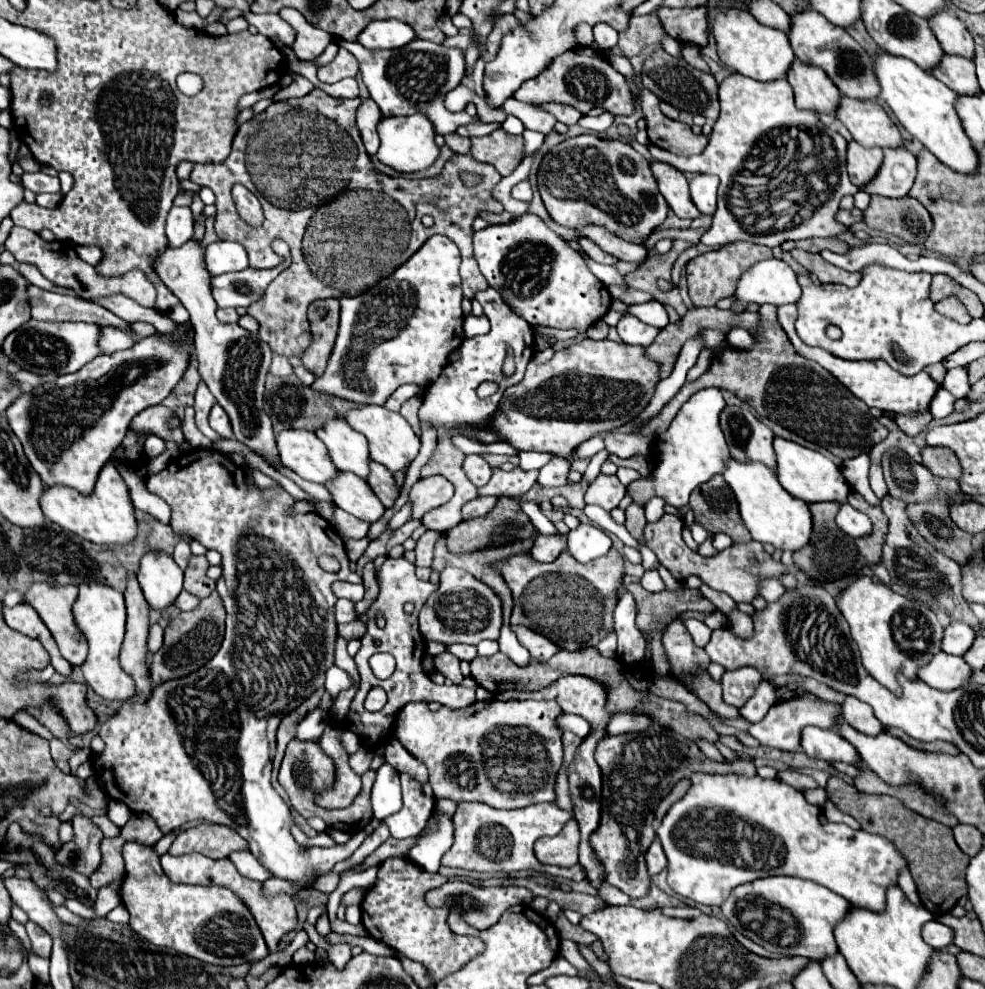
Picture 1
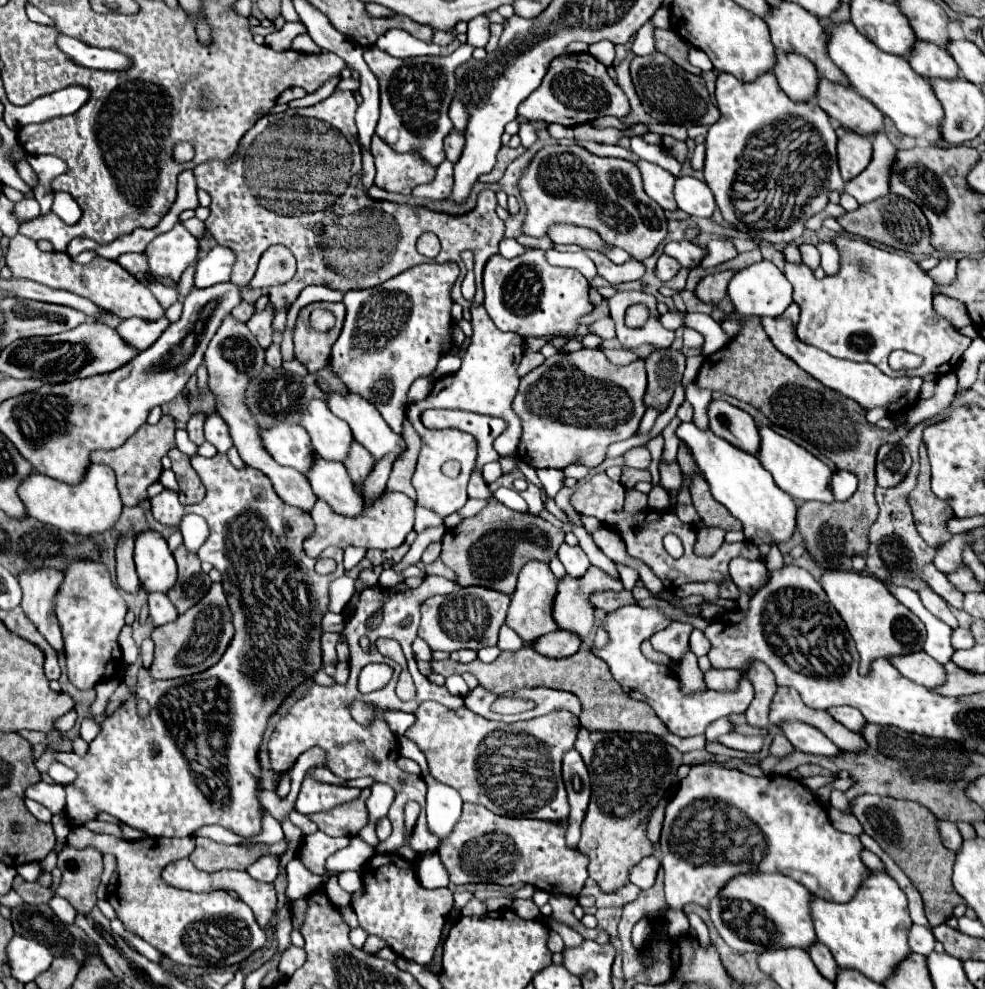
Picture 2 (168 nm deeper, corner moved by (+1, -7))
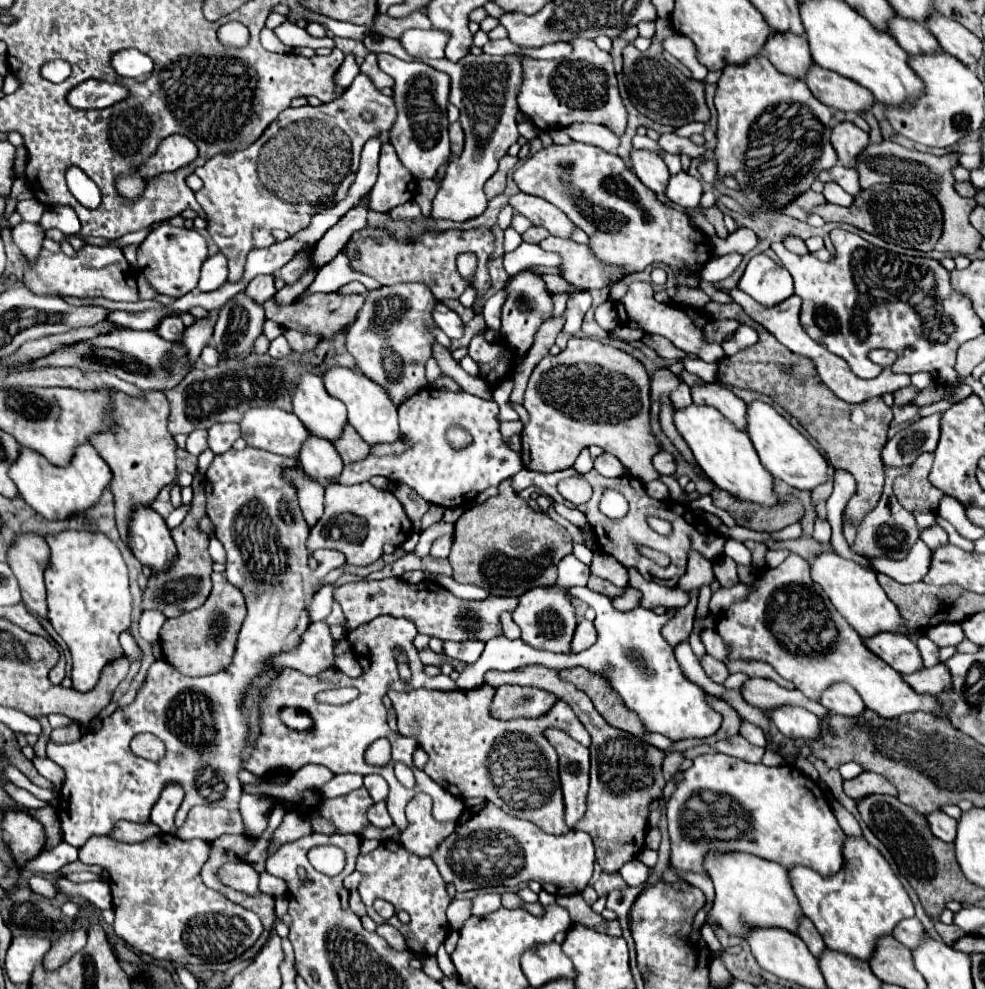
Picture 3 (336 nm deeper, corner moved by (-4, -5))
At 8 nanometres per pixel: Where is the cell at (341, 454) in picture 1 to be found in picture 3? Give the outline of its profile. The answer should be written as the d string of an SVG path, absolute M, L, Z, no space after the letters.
M304 374L300 384L292 396L294 414L304 422L304 426L318 434L318 438L326 438L330 442L342 436L344 426L348 424L346 406L332 398L320 376Z

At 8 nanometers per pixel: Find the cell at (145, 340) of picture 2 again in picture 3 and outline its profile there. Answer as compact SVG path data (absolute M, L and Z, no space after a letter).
M168 316L158 324L158 330L154 330L154 332L164 340L178 340L184 332L184 324L176 316Z

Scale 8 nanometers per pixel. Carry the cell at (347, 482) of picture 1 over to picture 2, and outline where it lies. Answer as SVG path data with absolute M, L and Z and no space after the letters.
M313 456L307 478L317 498L329 502L335 512L341 512L345 516L355 516L361 512L363 498L355 492L353 480L349 480L349 474L341 462Z

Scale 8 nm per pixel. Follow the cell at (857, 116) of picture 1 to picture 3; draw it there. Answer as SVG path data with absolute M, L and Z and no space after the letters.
M816 64L806 74L806 84L812 94L832 110L862 114L868 112L874 104L874 96L866 88Z

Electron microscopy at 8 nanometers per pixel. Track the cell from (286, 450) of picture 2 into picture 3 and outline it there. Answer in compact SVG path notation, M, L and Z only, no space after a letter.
M252 408L240 422L242 438L248 446L268 450L298 460L298 450L306 442L306 426L292 412L280 408Z

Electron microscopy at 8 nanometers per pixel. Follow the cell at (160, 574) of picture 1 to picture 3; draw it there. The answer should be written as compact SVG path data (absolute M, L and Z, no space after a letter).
M148 506L134 510L128 542L132 554L154 572L168 570L168 566L178 560L178 552L164 518Z

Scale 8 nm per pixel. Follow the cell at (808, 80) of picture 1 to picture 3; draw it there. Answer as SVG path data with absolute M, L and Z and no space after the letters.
M774 34L768 38L764 46L766 58L774 64L774 68L782 74L804 80L814 60L810 58L810 48L804 36L794 34Z

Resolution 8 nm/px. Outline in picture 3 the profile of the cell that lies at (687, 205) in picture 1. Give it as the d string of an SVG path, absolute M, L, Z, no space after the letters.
M632 150L632 170L654 194L664 196L670 172L660 154L648 150Z

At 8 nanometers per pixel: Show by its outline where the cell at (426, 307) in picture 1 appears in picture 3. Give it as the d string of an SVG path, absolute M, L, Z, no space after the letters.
M400 282L394 286L382 286L378 290L368 292L356 322L346 332L346 348L354 356L356 368L362 370L362 374L366 374L366 378L370 378L372 382L378 382L390 394L390 398L394 398L394 406L400 406L402 402L406 402L406 398L426 388L424 366L432 356L432 344L436 342L434 334L430 332L430 328L436 328L436 322L432 318L436 304L438 300L434 298L432 290L418 282Z

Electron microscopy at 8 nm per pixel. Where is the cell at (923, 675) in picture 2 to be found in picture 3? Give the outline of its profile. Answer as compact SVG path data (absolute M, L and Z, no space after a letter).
M876 634L874 638L864 640L864 644L900 674L912 674L914 670L924 668L916 642L902 634Z

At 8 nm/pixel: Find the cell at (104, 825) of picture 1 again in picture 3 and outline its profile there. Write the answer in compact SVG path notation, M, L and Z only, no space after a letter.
M158 834L138 844L126 844L112 838L92 836L80 848L82 862L94 862L110 870L112 908L116 914L114 932L126 944L142 954L150 954L156 960L170 960L180 964L224 964L242 956L262 934L260 918L230 902L216 890L202 884L200 866L208 858L208 842L204 840L180 840L170 834Z

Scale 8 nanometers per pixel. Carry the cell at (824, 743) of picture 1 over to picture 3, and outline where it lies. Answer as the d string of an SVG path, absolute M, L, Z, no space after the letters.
M780 706L780 708L770 710L768 716L772 718L776 728L786 738L792 738L792 740L796 740L796 738L804 738L804 740L818 738L820 720L814 714L810 714L808 710L804 710L804 708Z

